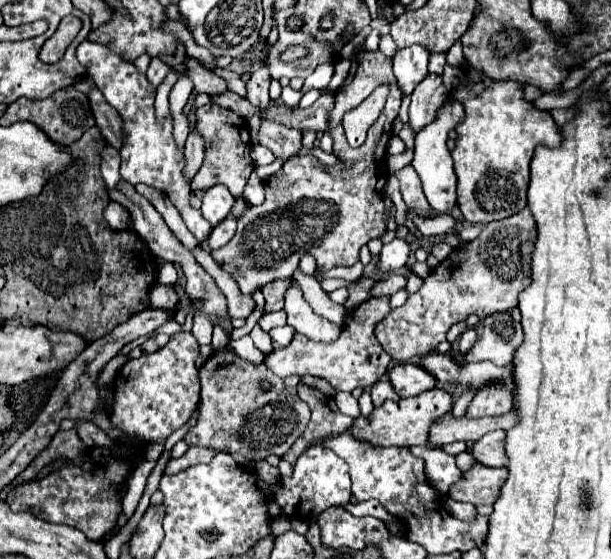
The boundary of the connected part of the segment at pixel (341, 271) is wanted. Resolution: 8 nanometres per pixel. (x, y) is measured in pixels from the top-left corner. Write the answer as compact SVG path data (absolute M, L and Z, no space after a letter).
M357 262L357 264L353 264L351 268L349 266L335 266L333 270L329 270L327 272L323 272L321 276L315 275L317 280L320 282L323 278L343 278L345 282L357 282L361 276L363 276L364 265L361 262Z

